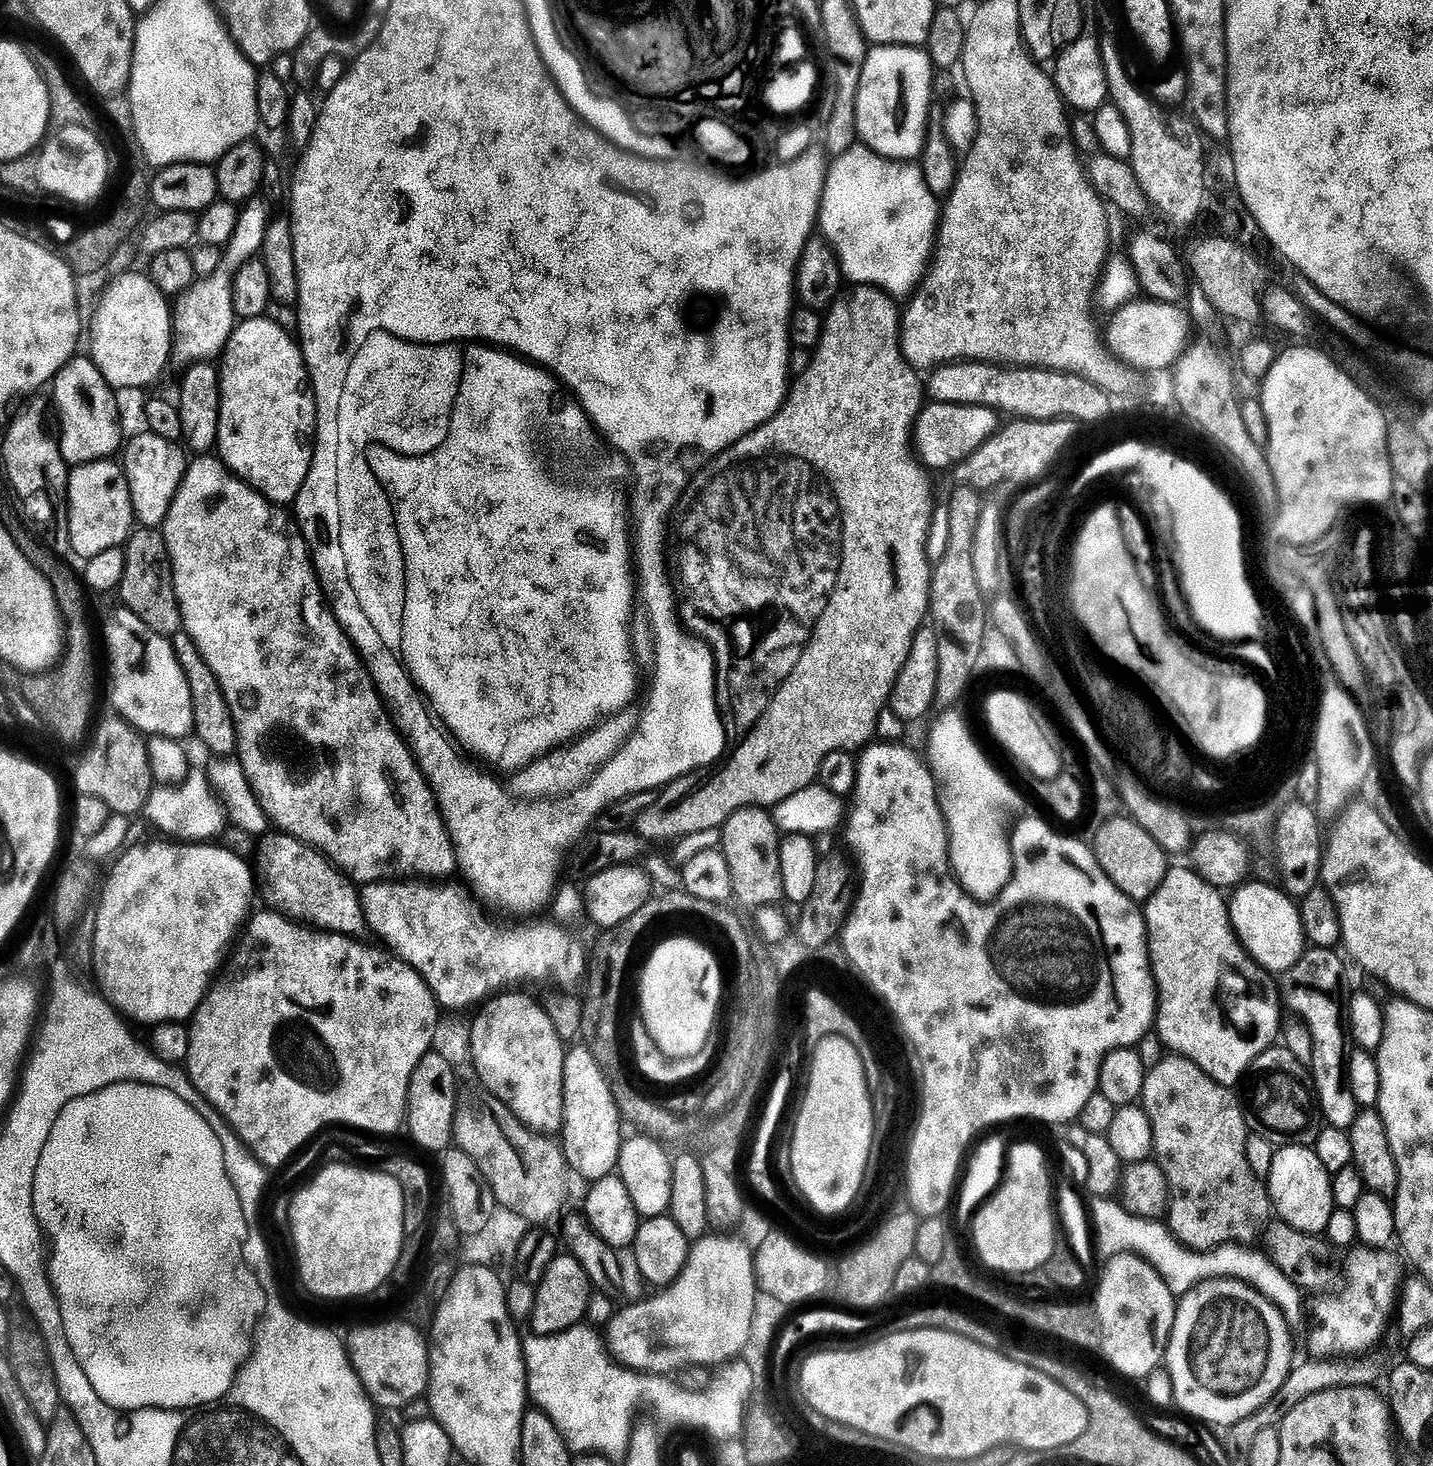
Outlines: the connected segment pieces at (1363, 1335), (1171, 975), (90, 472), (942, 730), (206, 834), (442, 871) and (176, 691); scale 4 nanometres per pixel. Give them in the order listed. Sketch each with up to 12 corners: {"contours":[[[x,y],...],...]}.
{"contours":[[[1356,1246],[1352,1289],[1320,1298],[1308,1356],[1360,1354],[1398,1308],[1406,1264]],[[1169,867],[1143,905],[1155,1031],[1236,1086],[1281,993],[1221,889]],[[115,459],[68,473],[71,555],[93,560],[134,531]],[[963,716],[931,728],[953,875],[980,903],[1011,880],[998,776]],[[207,771],[157,785],[142,813],[183,843],[223,835],[227,816]],[[197,455],[180,623],[281,833],[357,886],[456,846],[283,507]],[[116,606],[100,636],[111,711],[148,738],[191,737],[171,639]]]}

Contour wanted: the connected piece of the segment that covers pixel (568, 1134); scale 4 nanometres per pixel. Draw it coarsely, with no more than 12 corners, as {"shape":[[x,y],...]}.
{"shape":[[587,1046],[564,1058],[562,1147],[587,1182],[620,1163],[622,1119]]}

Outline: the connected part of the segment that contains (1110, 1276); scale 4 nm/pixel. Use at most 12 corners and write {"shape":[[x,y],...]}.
{"shape":[[1135,1254],[1104,1265],[1099,1351],[1144,1382],[1165,1363],[1177,1297]]}

